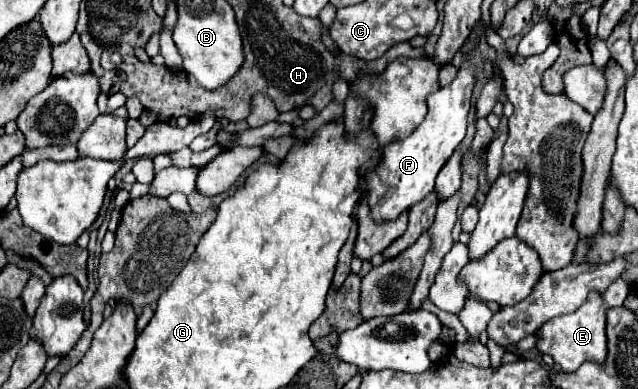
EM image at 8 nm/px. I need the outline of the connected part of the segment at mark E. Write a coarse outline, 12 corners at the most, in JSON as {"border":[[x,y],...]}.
{"border":[[601,295],[547,321],[537,349],[563,373],[607,359]]}

